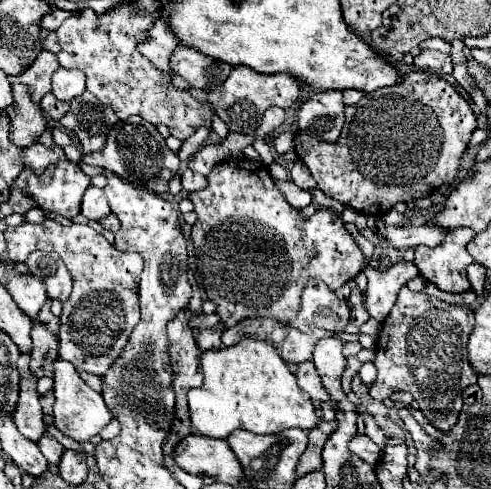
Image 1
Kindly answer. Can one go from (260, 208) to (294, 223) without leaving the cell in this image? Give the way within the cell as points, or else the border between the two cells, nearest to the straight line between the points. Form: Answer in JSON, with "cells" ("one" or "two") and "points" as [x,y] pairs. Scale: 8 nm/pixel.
{"cells":"one","points":[[265,213]]}

